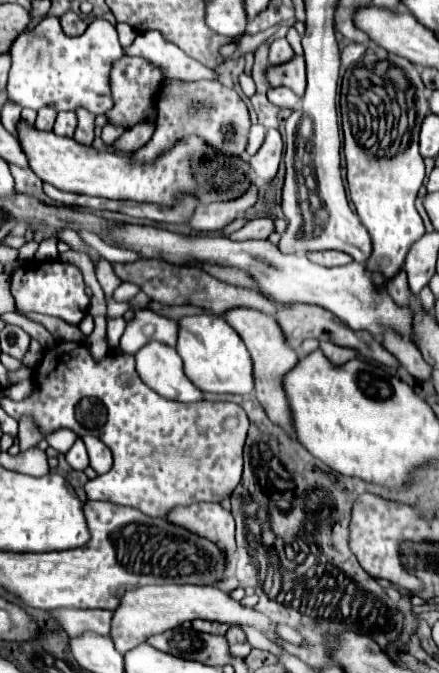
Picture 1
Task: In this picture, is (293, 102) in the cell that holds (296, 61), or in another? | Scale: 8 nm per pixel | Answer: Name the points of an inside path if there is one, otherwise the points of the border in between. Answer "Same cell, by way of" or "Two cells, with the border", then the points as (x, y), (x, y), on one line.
Two cells, with the border (270, 88), (287, 87), (291, 88), (291, 90), (293, 90), (295, 94), (302, 95)

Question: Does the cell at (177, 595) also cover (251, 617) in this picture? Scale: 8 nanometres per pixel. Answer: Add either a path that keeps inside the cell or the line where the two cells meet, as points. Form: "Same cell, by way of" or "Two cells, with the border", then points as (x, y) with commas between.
Same cell, by way of (214, 608)

